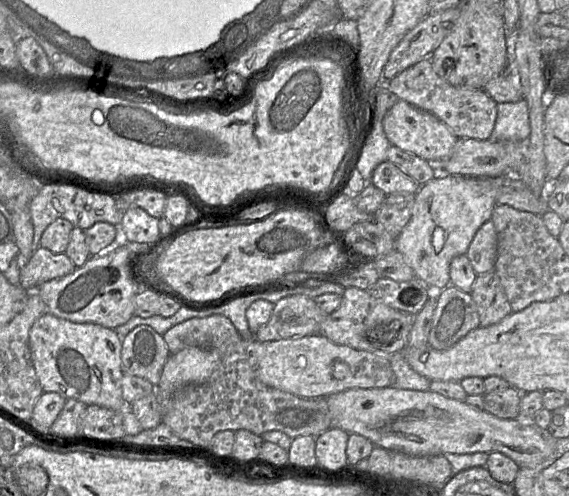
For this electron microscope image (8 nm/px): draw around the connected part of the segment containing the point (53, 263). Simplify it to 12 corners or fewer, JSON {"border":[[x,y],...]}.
{"border":[[38,247],[20,269],[20,286],[34,290],[77,267],[66,253]]}

